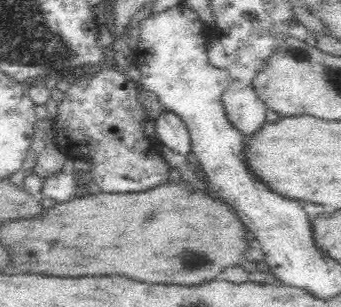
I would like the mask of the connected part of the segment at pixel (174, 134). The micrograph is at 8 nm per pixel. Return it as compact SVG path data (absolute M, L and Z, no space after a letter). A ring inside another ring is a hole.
M164 112L154 120L156 124L156 142L158 146L168 146L172 152L178 152L182 156L192 152L192 136L186 126L186 122L174 114L174 112Z

